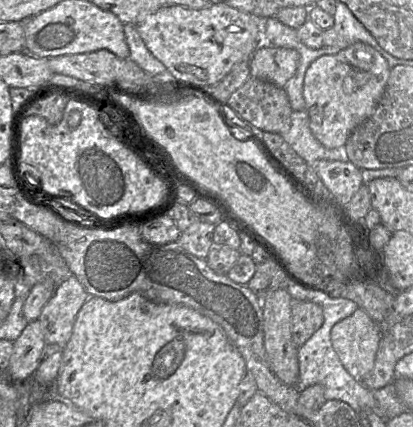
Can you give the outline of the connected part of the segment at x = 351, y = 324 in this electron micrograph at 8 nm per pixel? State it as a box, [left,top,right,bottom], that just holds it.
[331,308,382,382]

